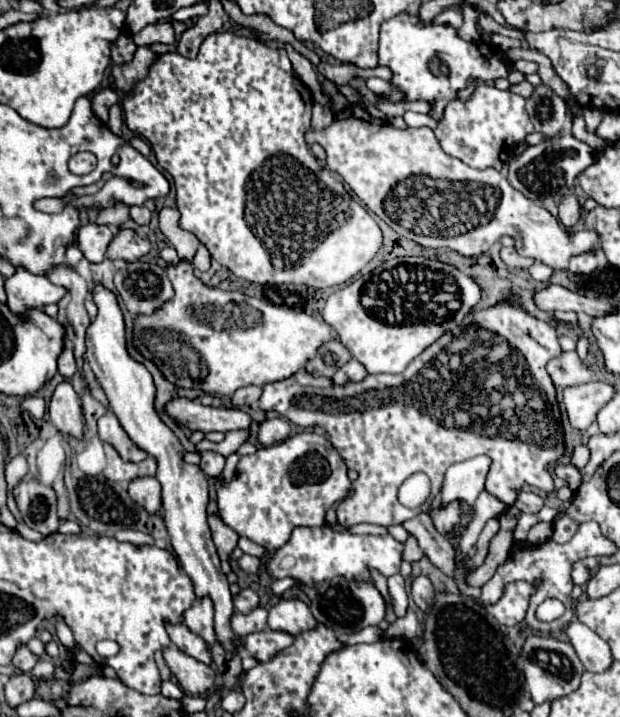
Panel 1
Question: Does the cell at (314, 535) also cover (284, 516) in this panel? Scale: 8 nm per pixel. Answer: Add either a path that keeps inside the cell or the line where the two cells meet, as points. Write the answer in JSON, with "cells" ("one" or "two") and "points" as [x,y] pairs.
{"cells":"two","points":[[268,556],[278,550],[280,546],[286,544],[294,528],[300,526],[319,526],[325,523]]}

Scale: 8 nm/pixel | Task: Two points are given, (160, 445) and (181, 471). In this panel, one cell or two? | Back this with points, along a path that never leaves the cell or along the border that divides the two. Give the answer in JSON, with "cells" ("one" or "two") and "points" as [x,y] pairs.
{"cells":"one","points":[[171,450]]}

